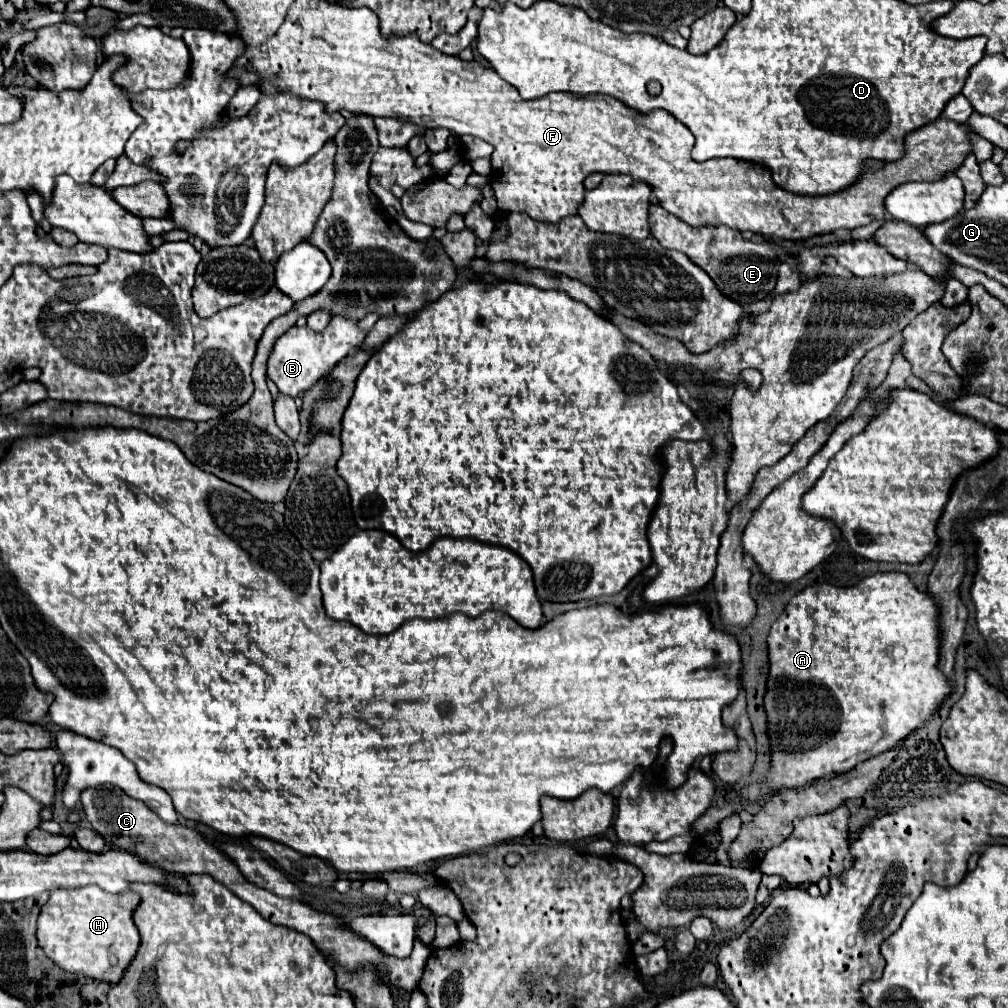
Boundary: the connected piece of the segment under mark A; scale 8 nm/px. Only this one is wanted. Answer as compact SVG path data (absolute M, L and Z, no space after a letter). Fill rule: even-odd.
M877 572L873 576L867 576L859 580L855 586L839 588L833 584L813 584L801 590L791 598L785 612L777 618L777 622L771 626L769 638L769 682L767 682L767 694L765 694L765 710L769 718L769 740L773 748L771 756L771 770L767 778L759 784L753 784L749 788L749 798L757 798L759 794L765 794L769 788L797 788L811 784L817 778L831 778L835 774L849 772L857 764L879 756L881 752L887 752L895 748L901 740L905 740L911 732L923 728L935 712L943 706L943 702L953 694L953 686L945 678L945 674L937 668L939 664L939 650L941 650L941 630L939 630L939 606L935 600L923 592L919 592L907 574L901 572Z

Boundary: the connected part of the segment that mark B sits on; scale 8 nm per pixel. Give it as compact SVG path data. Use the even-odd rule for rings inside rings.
M333 316L331 324L327 324L323 332L315 332L309 326L305 328L293 326L275 342L273 352L269 356L267 376L275 382L279 392L297 398L297 394L309 390L319 378L323 378L331 368L335 368L335 364L343 360L351 350L361 348L367 332L359 330L357 322L359 320L347 316Z

